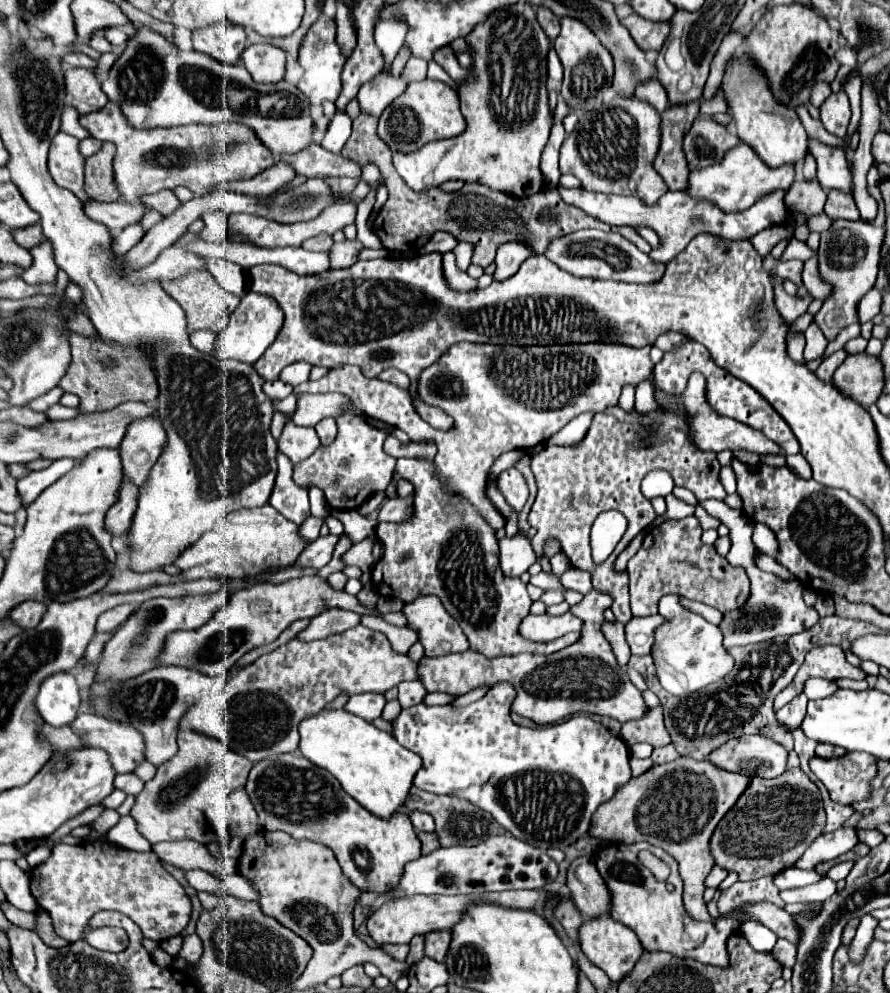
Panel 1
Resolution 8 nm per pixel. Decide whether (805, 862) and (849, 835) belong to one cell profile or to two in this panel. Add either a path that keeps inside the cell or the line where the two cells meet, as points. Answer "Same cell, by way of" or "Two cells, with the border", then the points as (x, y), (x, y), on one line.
Same cell, by way of (827, 848)

